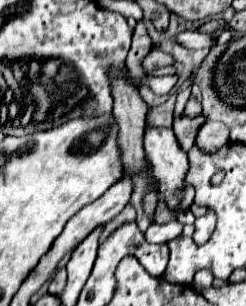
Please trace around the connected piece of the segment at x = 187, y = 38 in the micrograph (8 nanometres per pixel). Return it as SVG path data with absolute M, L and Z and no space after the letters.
M179 32L175 36L175 42L179 42L183 48L211 48L211 46L215 46L215 40L209 42L209 36L201 34L201 32Z

